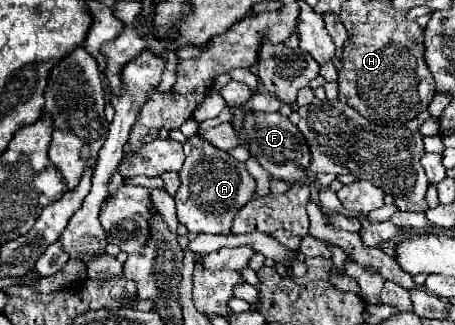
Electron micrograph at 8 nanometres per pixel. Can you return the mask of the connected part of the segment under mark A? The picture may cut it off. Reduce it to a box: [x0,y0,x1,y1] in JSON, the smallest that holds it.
[174,134,256,234]

